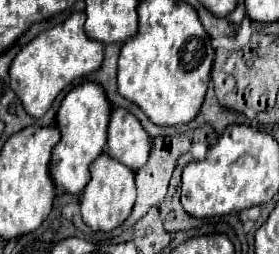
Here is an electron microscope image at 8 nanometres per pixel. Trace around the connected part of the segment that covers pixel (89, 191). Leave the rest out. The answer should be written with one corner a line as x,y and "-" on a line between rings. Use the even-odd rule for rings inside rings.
102,153
92,165
90,165
92,179
82,191
80,207
82,207
82,219
84,223
94,231
112,231
118,225
122,225
136,201
136,187
134,187
134,171
112,159
110,155

